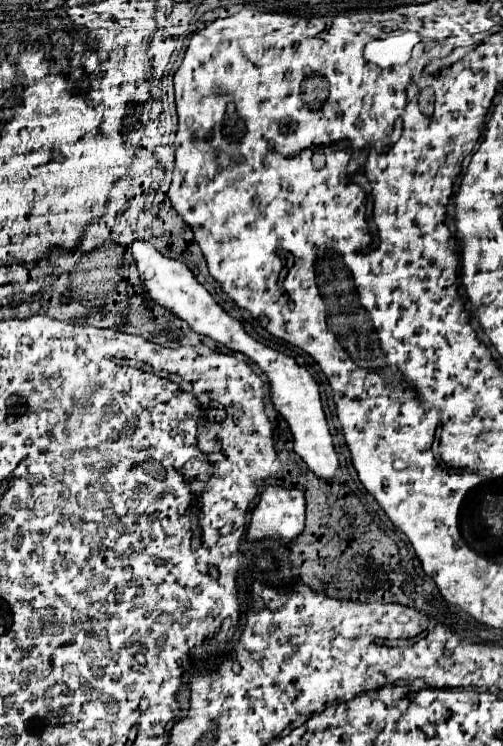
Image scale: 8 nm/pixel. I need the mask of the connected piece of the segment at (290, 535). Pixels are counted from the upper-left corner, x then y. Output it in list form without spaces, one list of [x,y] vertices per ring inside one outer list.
[[[267,486],[265,492],[261,494],[259,504],[255,506],[251,514],[251,524],[249,524],[249,538],[251,540],[261,540],[265,536],[269,538],[281,538],[283,542],[291,542],[295,536],[303,532],[305,522],[305,498],[303,492],[297,488],[281,488],[281,486]]]

